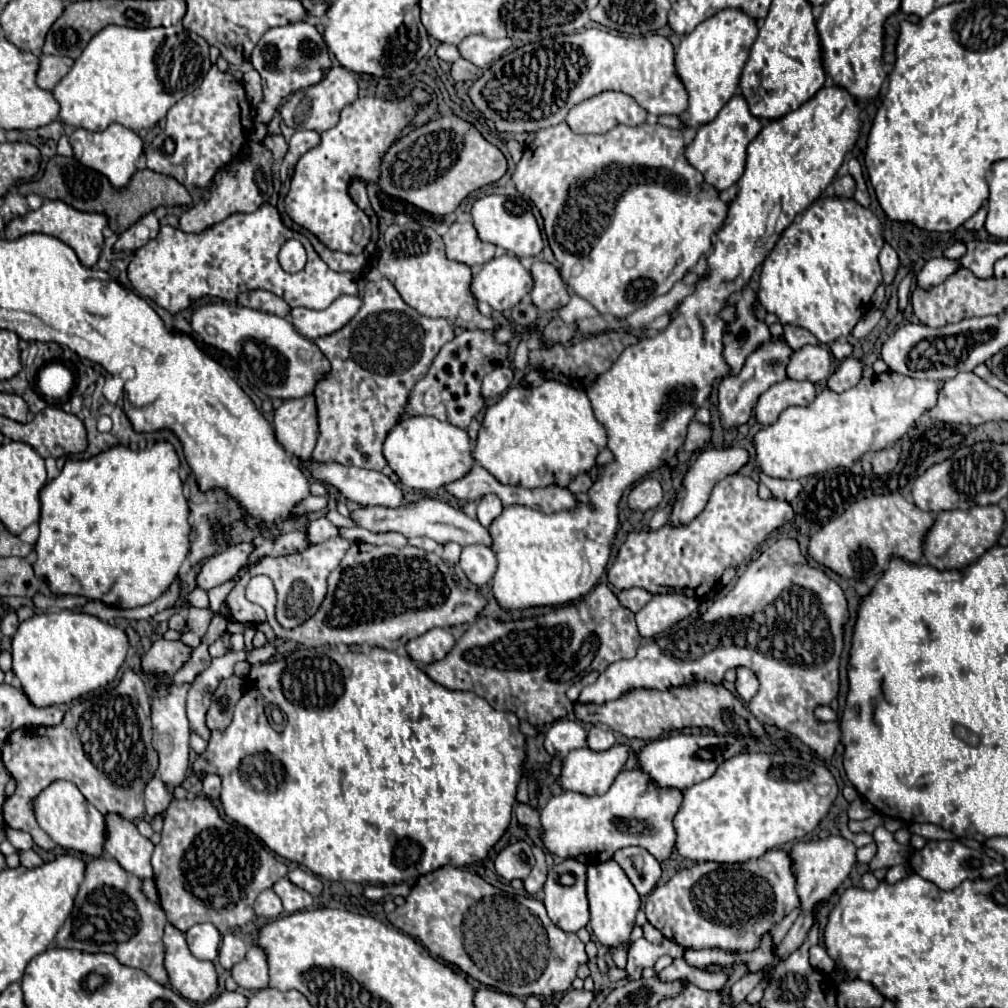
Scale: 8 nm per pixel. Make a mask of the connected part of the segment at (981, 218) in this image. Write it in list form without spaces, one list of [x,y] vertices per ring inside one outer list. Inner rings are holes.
[[[979,208],[963,226],[967,230],[981,230],[983,228],[983,222],[985,222],[985,216],[987,216],[987,210],[985,208]]]

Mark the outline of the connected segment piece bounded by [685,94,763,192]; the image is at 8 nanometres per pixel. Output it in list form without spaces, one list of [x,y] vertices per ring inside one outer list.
[[[735,94],[721,108],[721,112],[715,116],[715,120],[699,126],[695,140],[685,150],[685,158],[689,160],[691,166],[695,166],[705,176],[707,184],[711,184],[723,192],[741,178],[741,174],[745,170],[747,146],[759,134],[761,128],[763,128],[763,120],[755,118],[749,112],[747,100],[741,94]]]

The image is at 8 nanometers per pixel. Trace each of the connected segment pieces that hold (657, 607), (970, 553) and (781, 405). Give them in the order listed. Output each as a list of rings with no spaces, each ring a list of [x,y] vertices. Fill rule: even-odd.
[[[655,594],[649,604],[645,604],[637,614],[637,628],[643,638],[653,638],[663,630],[671,628],[675,622],[687,618],[699,608],[699,600],[681,594]]]
[[[973,506],[969,512],[965,512],[965,510],[945,510],[937,516],[935,524],[931,526],[931,530],[925,538],[925,560],[939,570],[963,568],[967,564],[975,562],[985,550],[989,550],[991,546],[997,544],[999,534],[1003,530],[1003,524],[1005,524],[1005,512],[999,506]]]
[[[783,380],[773,384],[763,392],[755,406],[755,416],[759,424],[773,424],[779,414],[789,406],[805,406],[815,400],[815,384],[809,380]]]

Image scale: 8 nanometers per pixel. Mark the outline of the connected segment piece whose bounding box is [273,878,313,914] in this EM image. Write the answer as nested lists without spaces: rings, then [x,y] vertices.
[[[281,878],[273,890],[277,892],[277,896],[283,900],[283,908],[287,914],[299,912],[299,910],[307,910],[313,906],[313,898],[309,892],[297,888],[293,882],[289,882],[287,878]]]

